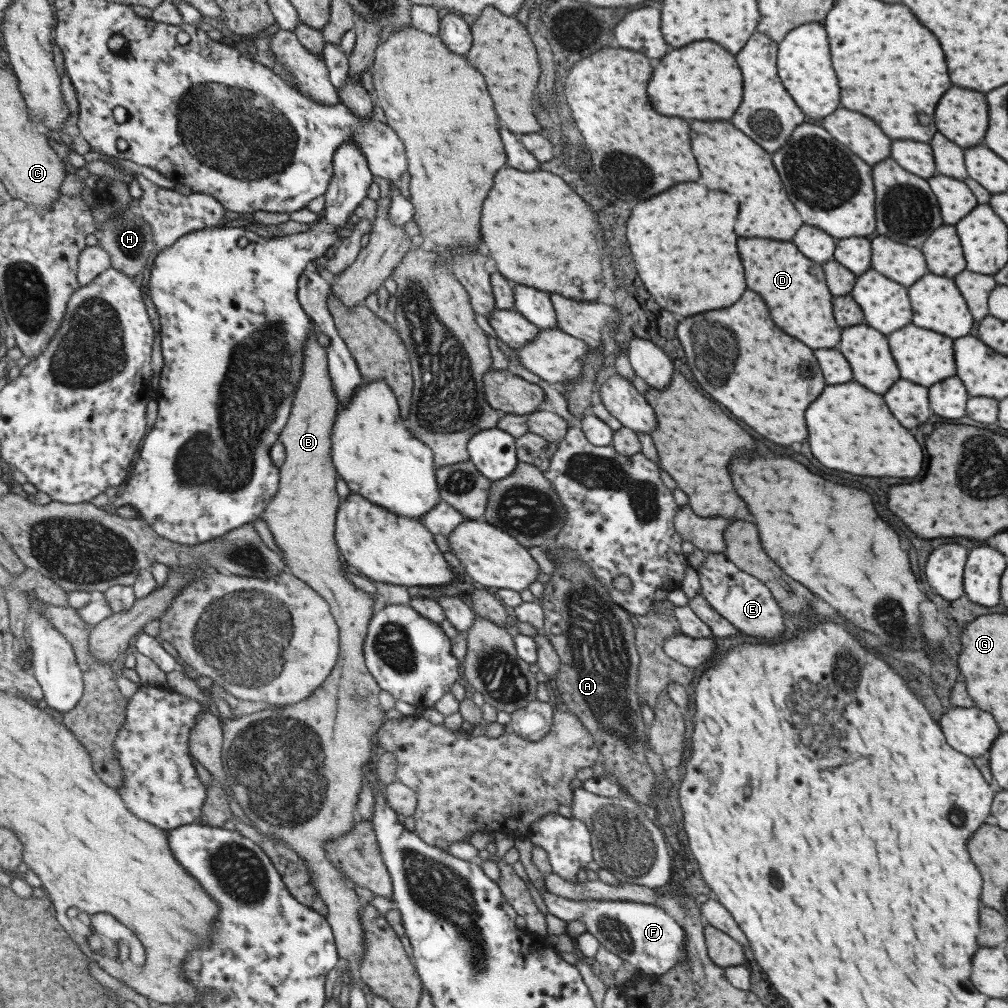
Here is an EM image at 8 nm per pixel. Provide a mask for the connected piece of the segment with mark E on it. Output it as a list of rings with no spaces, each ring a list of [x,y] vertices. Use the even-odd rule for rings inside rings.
[[[703,552],[704,559],[696,569],[699,594],[735,629],[754,638],[775,638],[784,632],[782,610],[770,590],[754,576],[739,570],[724,553]]]

